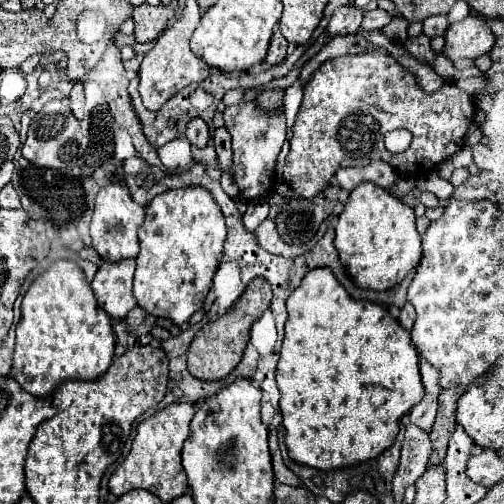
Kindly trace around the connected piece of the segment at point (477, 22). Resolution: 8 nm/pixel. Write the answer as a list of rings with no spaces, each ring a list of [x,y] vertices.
[[[468,15],[458,23],[452,23],[444,33],[444,39],[446,45],[442,49],[442,55],[450,61],[458,61],[466,57],[476,59],[484,53],[490,53],[496,41],[488,23],[482,17],[472,17],[472,15]]]

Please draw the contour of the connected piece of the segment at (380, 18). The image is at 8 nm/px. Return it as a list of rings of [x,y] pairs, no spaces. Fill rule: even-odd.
[[[374,9],[374,11],[368,11],[362,19],[362,25],[360,29],[362,31],[376,31],[376,29],[382,29],[388,21],[390,21],[392,15],[388,15],[384,9]]]

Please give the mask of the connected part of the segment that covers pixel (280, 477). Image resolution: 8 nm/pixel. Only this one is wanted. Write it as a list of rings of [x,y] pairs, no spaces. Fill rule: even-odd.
[[[268,425],[268,429],[270,429],[270,453],[272,453],[272,465],[274,465],[276,481],[284,483],[284,485],[292,485],[292,487],[302,487],[302,481],[282,463],[280,449],[278,449],[278,443],[276,443],[276,427]]]

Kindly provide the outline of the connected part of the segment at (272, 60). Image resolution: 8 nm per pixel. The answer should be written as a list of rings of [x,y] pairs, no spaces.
[[[276,29],[274,35],[272,35],[272,41],[270,41],[270,49],[268,49],[268,55],[266,55],[266,63],[268,65],[278,65],[284,61],[286,57],[286,47],[288,47],[288,41],[284,39],[284,35]]]

